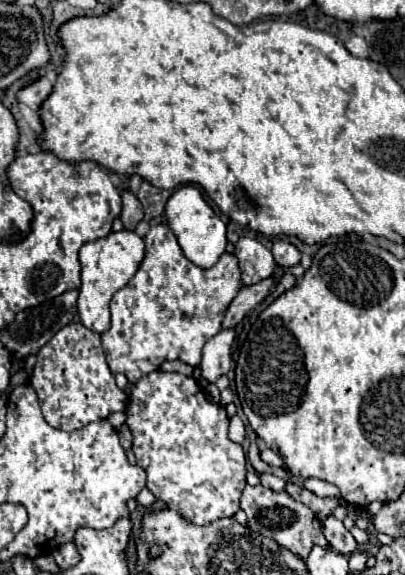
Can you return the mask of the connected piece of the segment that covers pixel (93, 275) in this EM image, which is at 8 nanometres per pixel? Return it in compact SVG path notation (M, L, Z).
M118 231L110 233L102 239L86 243L80 249L80 265L82 265L82 285L78 293L78 315L86 329L104 333L110 327L110 301L112 295L122 289L136 273L138 265L144 259L144 241L134 231Z

